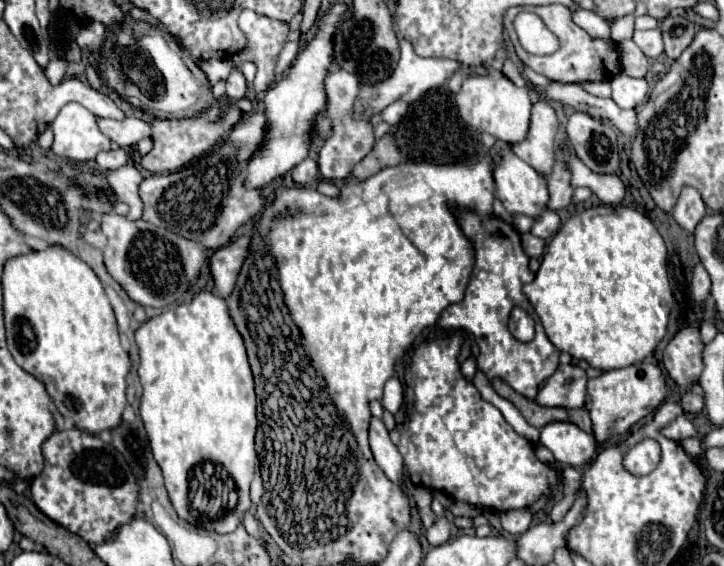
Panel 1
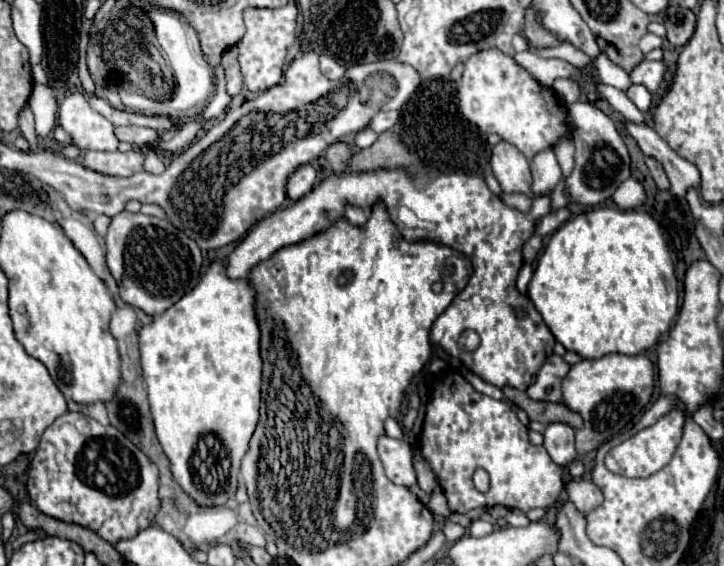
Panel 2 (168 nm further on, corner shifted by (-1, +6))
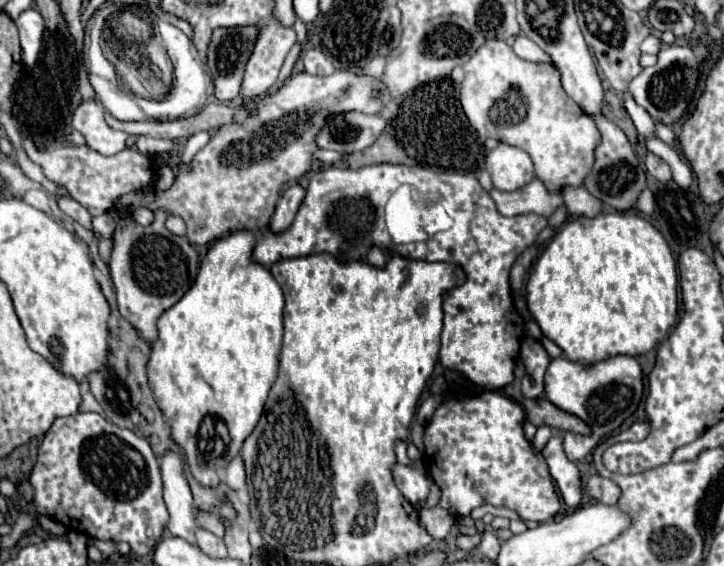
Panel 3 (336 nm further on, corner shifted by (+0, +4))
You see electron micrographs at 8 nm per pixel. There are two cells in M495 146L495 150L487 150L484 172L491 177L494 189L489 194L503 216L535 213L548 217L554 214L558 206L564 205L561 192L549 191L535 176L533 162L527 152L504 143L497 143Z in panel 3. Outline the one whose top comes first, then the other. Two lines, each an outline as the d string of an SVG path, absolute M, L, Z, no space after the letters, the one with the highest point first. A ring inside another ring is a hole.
M504 143L495 146L495 150L487 150L484 170L490 175L494 189L517 191L536 178L533 162L527 152Z
M537 177L517 191L492 189L489 194L503 216L535 213L548 217L554 214L558 206L564 205L561 192L549 191Z

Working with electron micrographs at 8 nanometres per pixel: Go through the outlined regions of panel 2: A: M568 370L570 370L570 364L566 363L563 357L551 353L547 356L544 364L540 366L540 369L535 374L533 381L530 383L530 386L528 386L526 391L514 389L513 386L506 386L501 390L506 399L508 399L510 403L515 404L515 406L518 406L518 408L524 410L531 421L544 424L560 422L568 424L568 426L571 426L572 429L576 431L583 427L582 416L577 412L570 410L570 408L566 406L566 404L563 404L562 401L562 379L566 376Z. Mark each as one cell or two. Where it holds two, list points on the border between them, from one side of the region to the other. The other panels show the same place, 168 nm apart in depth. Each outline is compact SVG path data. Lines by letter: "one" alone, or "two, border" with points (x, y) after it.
A: two, border (526, 391), (525, 393), (529, 397), (537, 400), (562, 402)

